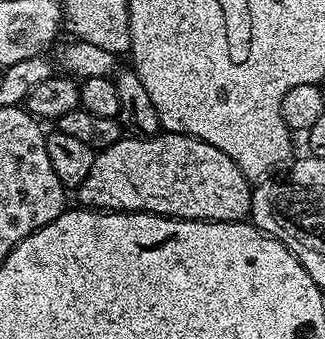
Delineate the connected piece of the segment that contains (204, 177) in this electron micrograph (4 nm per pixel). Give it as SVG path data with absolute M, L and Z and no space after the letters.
M160 131L154 136L122 138L115 145L111 145L103 151L96 151L93 170L89 170L89 178L85 178L85 182L81 182L81 186L77 190L77 196L79 196L78 203L82 207L105 212L151 212L155 216L170 216L177 220L230 220L239 222L251 211L251 190L252 185L244 176L243 171L229 157L221 154L221 150L217 150L217 146L209 146L209 142L201 142L195 136Z

